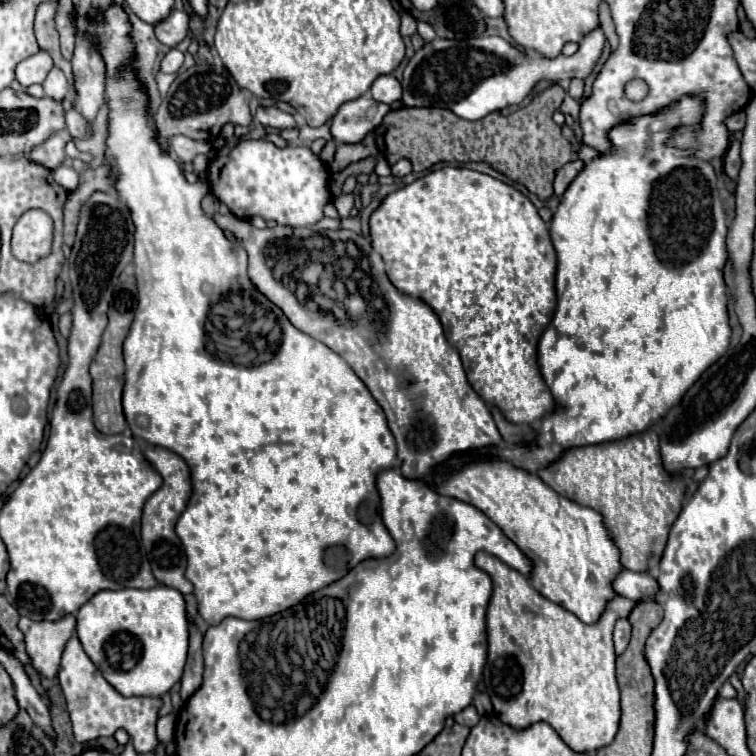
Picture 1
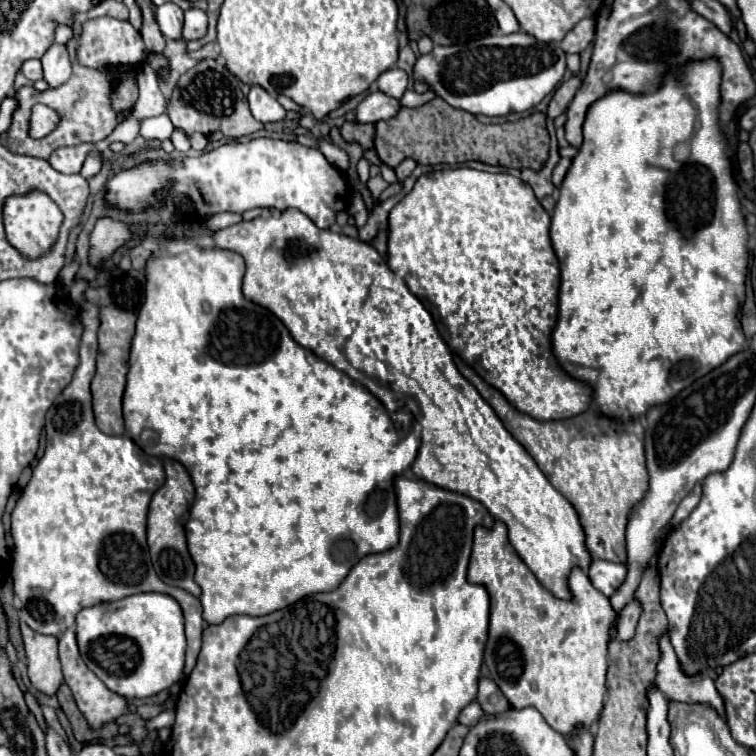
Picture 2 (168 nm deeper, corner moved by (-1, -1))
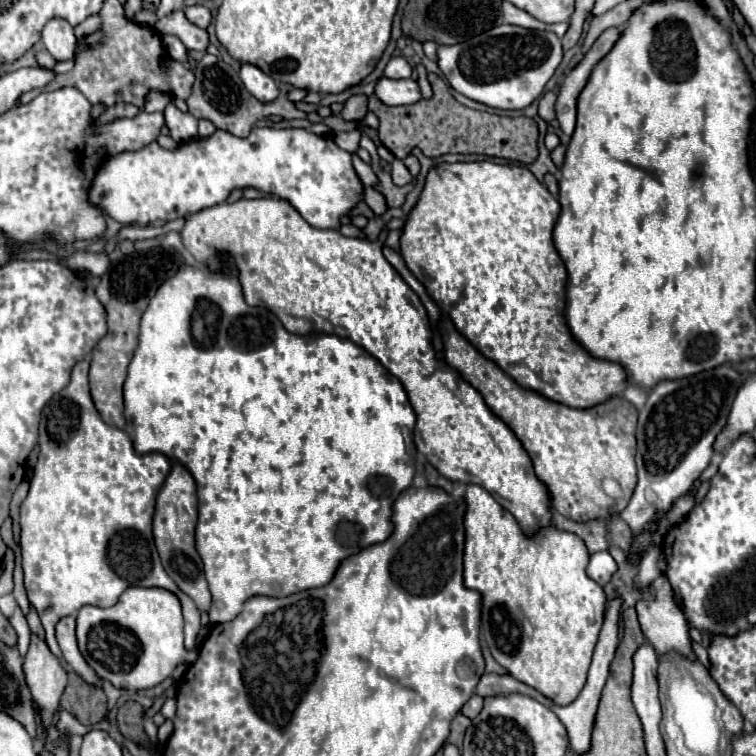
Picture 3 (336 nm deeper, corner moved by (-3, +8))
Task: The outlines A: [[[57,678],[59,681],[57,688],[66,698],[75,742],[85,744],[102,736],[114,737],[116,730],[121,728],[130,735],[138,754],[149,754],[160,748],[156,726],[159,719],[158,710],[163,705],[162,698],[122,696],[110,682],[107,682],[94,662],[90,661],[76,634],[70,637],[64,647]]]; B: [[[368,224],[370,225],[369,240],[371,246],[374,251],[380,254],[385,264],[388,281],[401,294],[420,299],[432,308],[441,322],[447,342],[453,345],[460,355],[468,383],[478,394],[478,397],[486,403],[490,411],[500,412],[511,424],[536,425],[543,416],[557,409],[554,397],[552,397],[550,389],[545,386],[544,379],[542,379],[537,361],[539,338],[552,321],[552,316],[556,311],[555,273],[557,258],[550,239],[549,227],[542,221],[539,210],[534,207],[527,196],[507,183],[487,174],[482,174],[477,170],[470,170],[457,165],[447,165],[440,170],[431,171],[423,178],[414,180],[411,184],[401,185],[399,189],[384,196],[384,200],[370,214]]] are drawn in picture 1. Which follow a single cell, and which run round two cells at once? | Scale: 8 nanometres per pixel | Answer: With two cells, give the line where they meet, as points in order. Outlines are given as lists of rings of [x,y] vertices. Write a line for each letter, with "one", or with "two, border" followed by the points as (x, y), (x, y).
A: one
B: one

